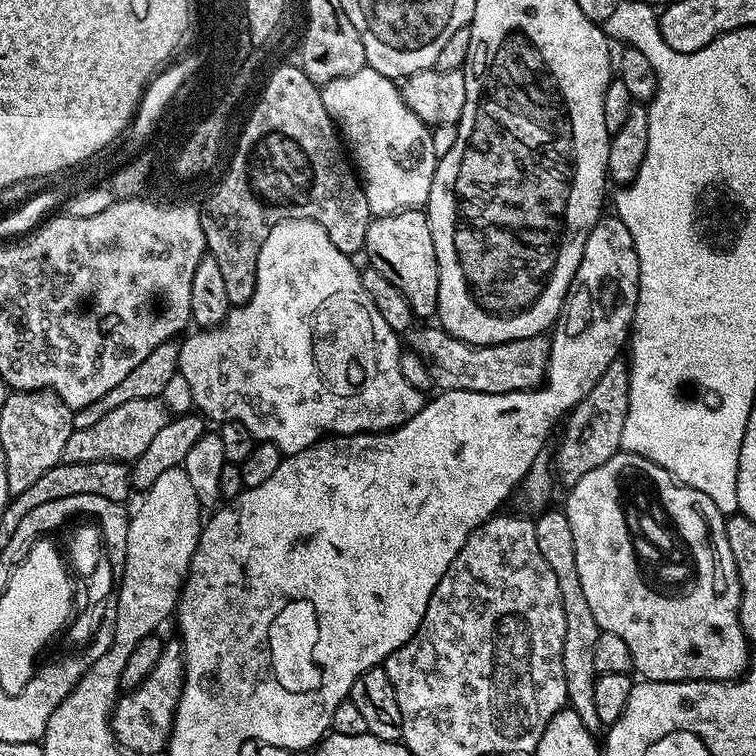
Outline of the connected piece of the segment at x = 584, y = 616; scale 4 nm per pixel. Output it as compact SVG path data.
M552 506L541 511L535 517L534 535L546 566L554 570L558 578L558 590L562 594L562 610L566 614L566 642L562 642L562 671L566 674L566 694L568 704L582 718L582 726L596 734L602 725L594 707L594 682L598 675L594 666L594 646L601 632L594 614L586 603L586 593L582 590L582 581L578 578L578 558L574 554L574 533L570 530L570 518L559 507Z

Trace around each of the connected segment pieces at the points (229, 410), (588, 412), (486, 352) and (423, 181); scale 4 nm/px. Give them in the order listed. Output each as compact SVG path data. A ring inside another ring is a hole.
M288 216L285 220L278 221L268 231L266 242L262 242L262 250L258 254L256 285L254 294L250 294L250 302L235 305L229 311L228 317L218 327L193 331L193 336L185 335L179 341L180 367L178 375L186 378L187 384L190 385L193 405L209 421L242 422L242 426L246 426L246 430L250 430L250 434L257 442L273 444L278 446L278 450L282 454L291 454L306 450L317 440L325 439L333 434L354 436L358 432L389 431L406 423L410 418L414 418L414 414L418 414L418 410L424 408L425 393L406 382L406 377L402 374L399 365L402 353L401 337L393 328L386 326L382 314L378 314L378 306L374 306L370 294L366 294L366 286L360 277L361 269L356 268L356 264L352 260L355 259L349 253L338 250L338 246L334 246L334 242L330 242L330 234L327 230L308 216Z
M624 358L610 362L602 378L594 382L594 390L590 390L590 394L586 394L586 398L582 398L582 402L578 402L568 413L563 425L564 434L556 448L556 464L554 460L555 475L564 486L576 484L582 474L602 466L602 462L610 462L610 458L621 451L622 426L626 426L626 410L630 410L628 366L629 361Z
M416 326L407 333L406 344L411 351L421 356L437 389L506 394L525 392L527 388L539 388L543 384L548 375L552 342L547 335L541 334L501 344L471 344L454 338L439 326Z
M365 66L346 78L334 78L334 82L320 88L322 106L332 115L355 167L358 169L360 183L364 185L366 202L370 206L373 217L389 216L407 208L420 208L427 205L430 186L434 182L434 170L437 158L431 141L432 128L406 106L397 81L389 76L378 74L378 70Z

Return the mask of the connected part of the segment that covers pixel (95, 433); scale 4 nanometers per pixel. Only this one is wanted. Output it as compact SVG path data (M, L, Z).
M138 398L134 402L122 402L122 406L114 406L110 414L103 416L99 422L94 422L94 426L85 428L74 428L70 438L66 441L66 446L62 449L61 461L63 462L96 462L96 461L122 461L124 463L134 462L154 442L154 437L163 426L166 426L170 419L170 413L159 399L147 400Z

